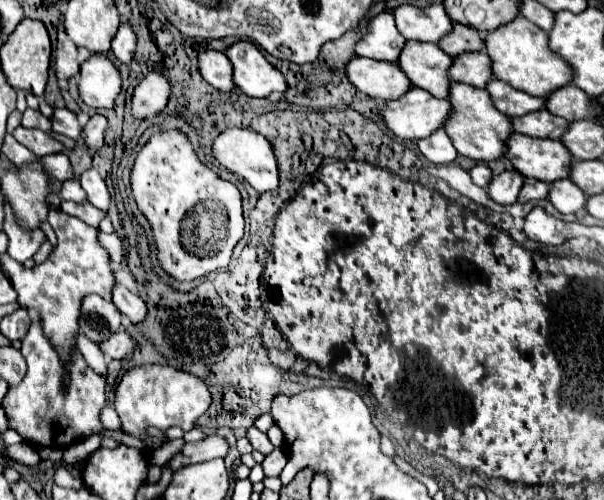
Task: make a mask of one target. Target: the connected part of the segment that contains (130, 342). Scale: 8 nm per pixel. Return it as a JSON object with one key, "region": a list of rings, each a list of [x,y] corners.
{"region":[[[119,330],[109,340],[105,340],[105,344],[99,344],[101,352],[109,354],[111,358],[125,358],[135,346],[137,346],[135,338],[131,334],[127,334],[125,330]]]}

